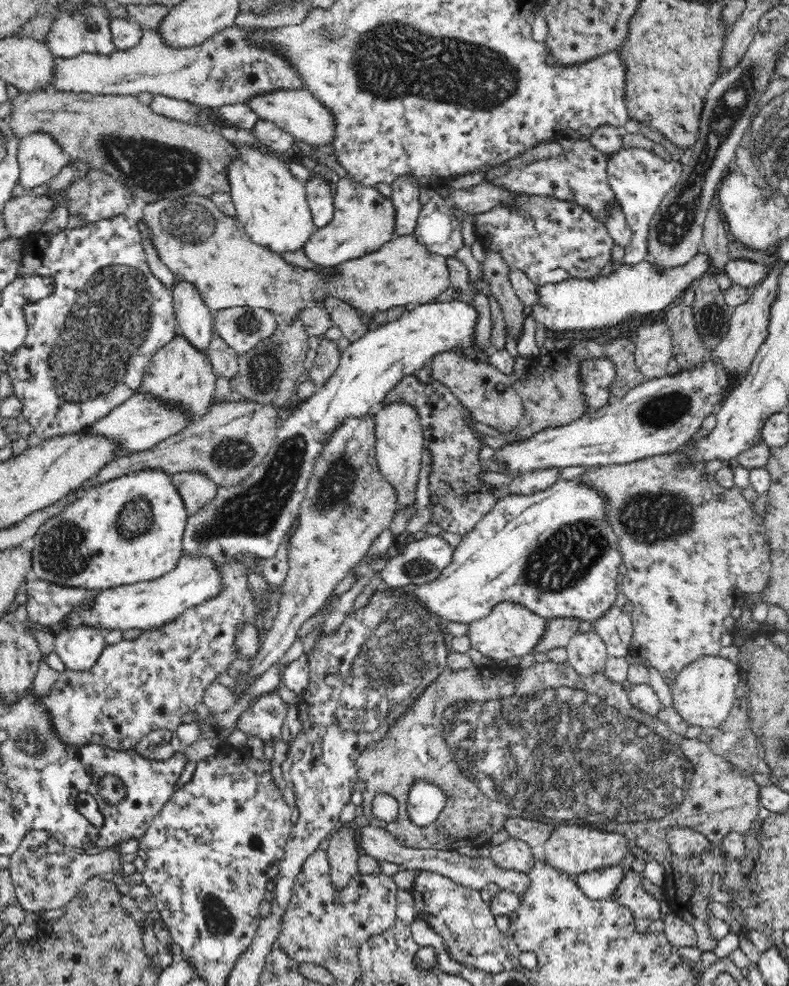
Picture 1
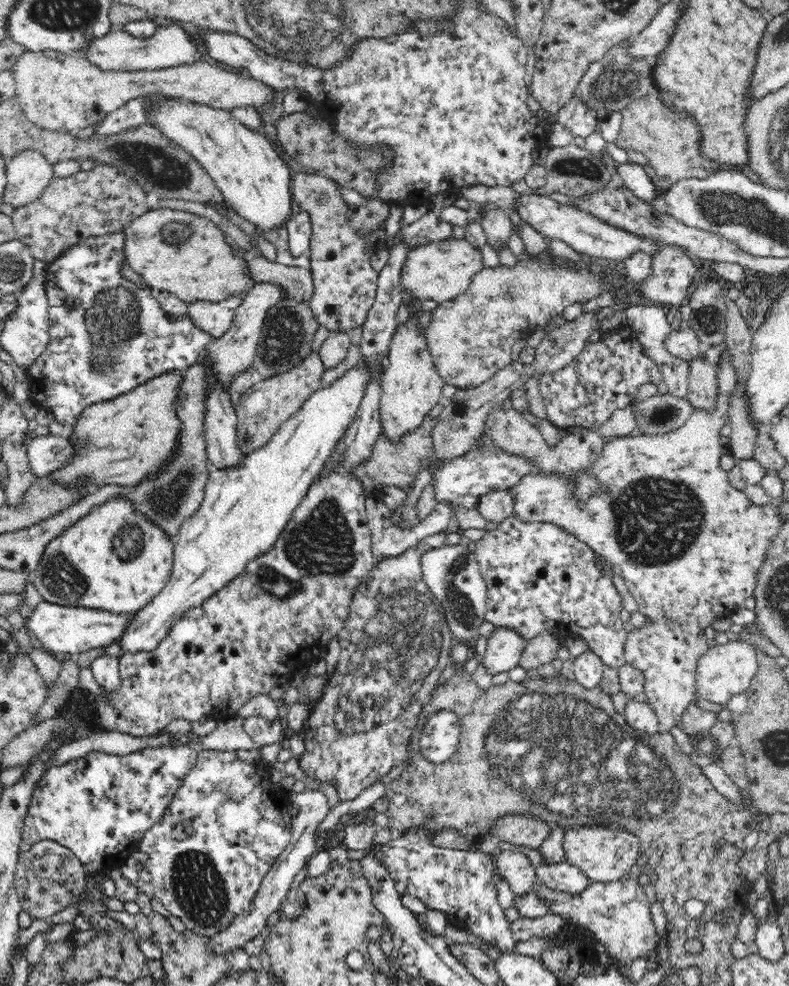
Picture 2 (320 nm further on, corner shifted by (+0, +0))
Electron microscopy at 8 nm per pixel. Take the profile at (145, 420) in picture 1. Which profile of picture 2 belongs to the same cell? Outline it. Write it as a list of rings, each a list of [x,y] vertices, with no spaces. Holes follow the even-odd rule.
[[[67,433],[59,436],[33,436],[26,446],[28,467],[32,475],[43,477],[52,470],[64,466],[74,454],[74,445],[69,442]]]

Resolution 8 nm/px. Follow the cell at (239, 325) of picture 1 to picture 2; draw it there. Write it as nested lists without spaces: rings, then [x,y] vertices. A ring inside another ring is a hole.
[[[246,292],[228,296],[220,302],[196,300],[188,303],[187,315],[190,321],[213,338],[220,338],[230,328],[235,310],[242,304]]]

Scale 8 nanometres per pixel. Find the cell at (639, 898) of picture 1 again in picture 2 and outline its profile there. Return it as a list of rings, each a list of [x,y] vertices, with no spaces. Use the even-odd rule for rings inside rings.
[[[626,874],[623,880],[618,882],[591,883],[578,894],[555,891],[537,881],[534,892],[546,901],[553,914],[564,915],[573,924],[584,926],[593,938],[605,946],[610,958],[626,968],[638,958],[647,958],[658,948],[660,939],[665,935],[656,931],[650,914],[650,900],[638,880],[630,874]]]

